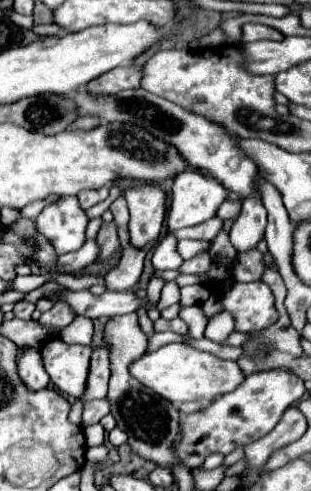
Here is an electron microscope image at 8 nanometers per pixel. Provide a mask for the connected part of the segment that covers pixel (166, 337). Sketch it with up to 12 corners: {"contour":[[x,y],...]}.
{"contour":[[170,331],[153,332],[148,337],[147,351],[157,350],[173,342],[185,342],[181,336]]}

